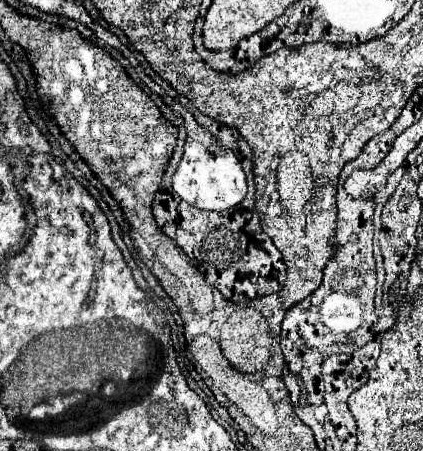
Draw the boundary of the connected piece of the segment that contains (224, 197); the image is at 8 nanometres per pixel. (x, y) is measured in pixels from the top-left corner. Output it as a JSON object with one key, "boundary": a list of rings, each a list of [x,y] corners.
{"boundary":[[[176,106],[176,110],[184,118],[188,138],[186,138],[186,146],[184,146],[184,158],[178,164],[176,174],[172,176],[174,192],[182,200],[186,200],[188,204],[192,204],[196,208],[202,208],[202,210],[222,212],[222,210],[234,208],[236,204],[240,204],[244,200],[244,196],[248,192],[246,174],[242,170],[242,164],[240,164],[238,156],[232,150],[224,148],[220,144],[220,140],[214,138],[214,134],[208,128],[200,126],[196,122],[196,118],[190,112],[186,112],[186,108]]]}

